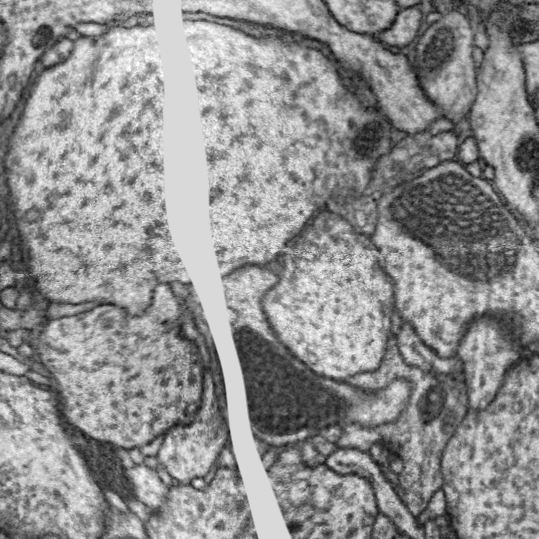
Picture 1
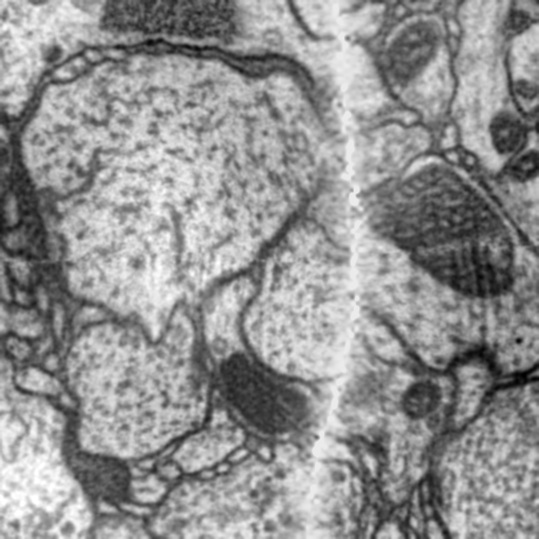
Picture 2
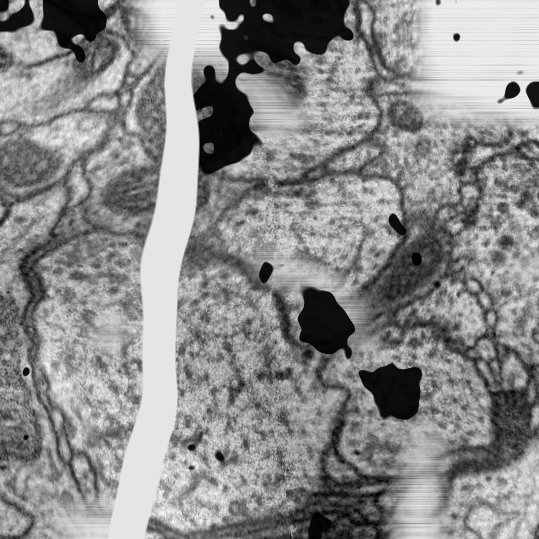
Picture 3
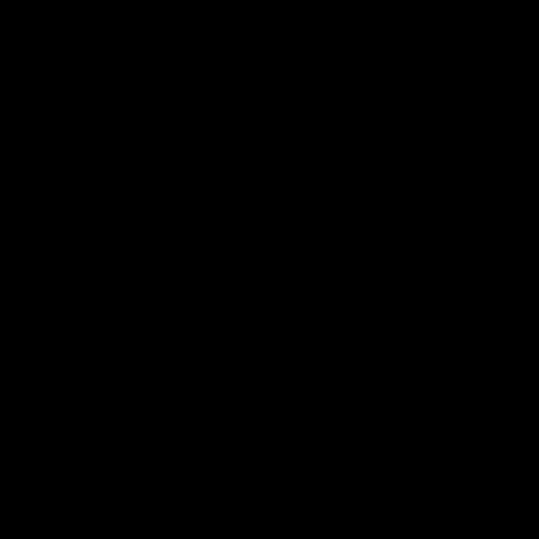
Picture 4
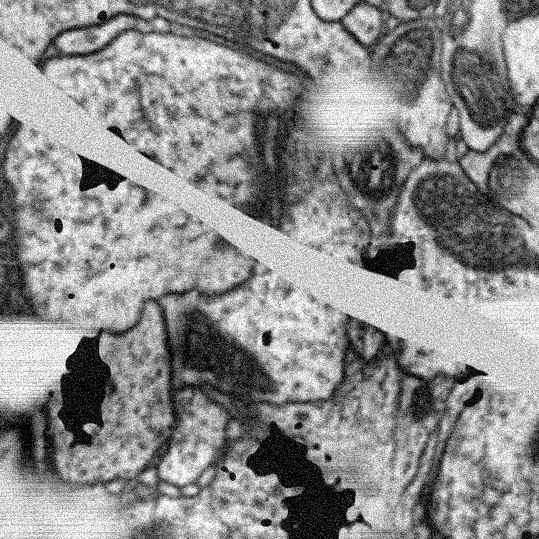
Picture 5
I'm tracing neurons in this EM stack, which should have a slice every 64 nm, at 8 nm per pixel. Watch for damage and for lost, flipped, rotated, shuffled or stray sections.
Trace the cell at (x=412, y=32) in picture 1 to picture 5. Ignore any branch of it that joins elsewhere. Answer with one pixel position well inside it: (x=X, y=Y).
(x=365, y=22)

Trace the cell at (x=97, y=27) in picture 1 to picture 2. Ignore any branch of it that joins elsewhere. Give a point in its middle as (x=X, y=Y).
(x=117, y=54)

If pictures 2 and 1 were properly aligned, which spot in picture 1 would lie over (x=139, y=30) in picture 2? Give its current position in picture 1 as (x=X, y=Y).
(x=129, y=8)

